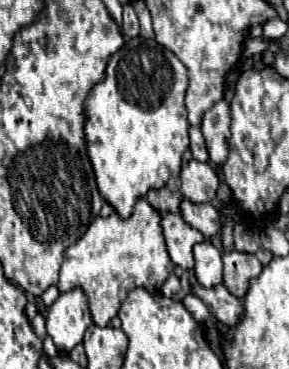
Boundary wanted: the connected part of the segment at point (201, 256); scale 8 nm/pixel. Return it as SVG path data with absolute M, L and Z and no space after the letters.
M200 243L194 249L196 279L202 287L212 289L222 283L222 255L212 243Z

